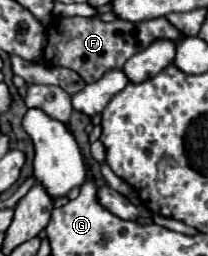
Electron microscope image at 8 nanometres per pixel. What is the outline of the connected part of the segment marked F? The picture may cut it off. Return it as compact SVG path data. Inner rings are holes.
M60 16L54 18L54 22L48 26L48 44L44 48L44 60L48 64L64 66L78 72L90 84L102 78L108 70L122 68L130 56L142 52L150 42L158 38L178 40L180 36L182 34L166 18L154 18L142 22L128 22L128 20L102 22L98 16L94 18Z

